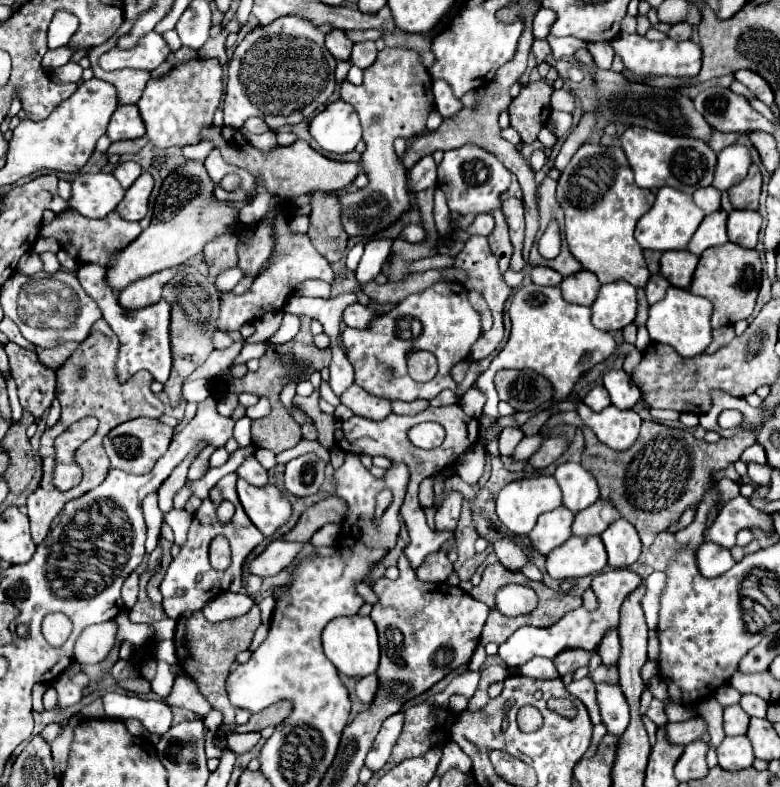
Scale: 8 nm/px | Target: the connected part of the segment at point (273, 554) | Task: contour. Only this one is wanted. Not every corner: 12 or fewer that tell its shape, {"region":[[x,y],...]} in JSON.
{"region":[[274,540],[248,570],[276,576],[292,564],[304,544]]}

